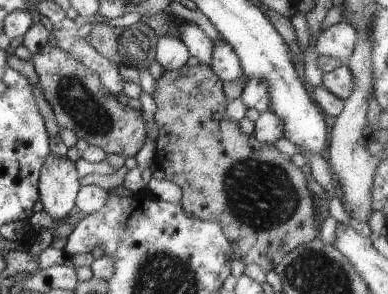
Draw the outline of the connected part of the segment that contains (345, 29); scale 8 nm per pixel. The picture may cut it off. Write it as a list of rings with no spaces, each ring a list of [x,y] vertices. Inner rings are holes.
[[[342,20],[319,34],[313,51],[317,52],[318,55],[347,62],[348,58],[352,56],[358,40],[358,30],[353,24]]]

